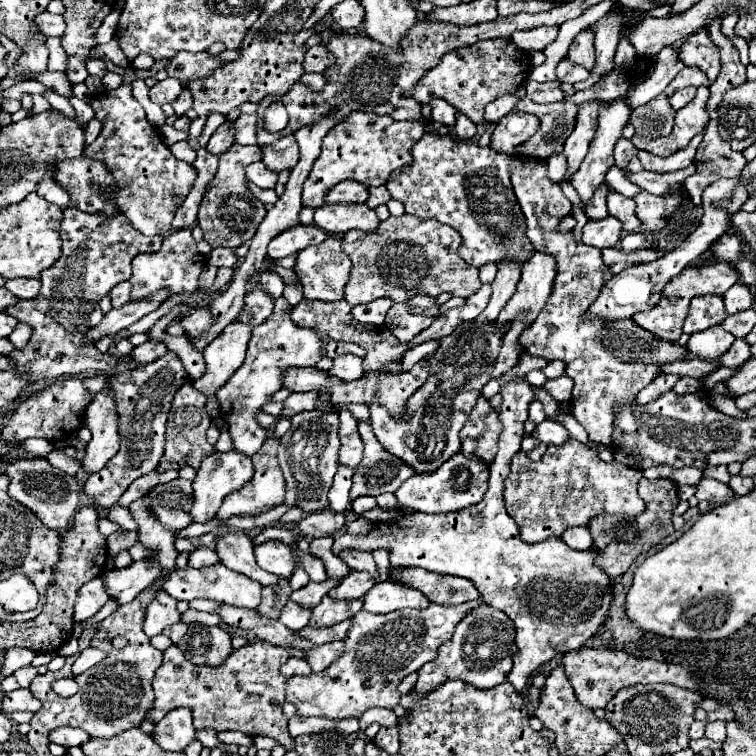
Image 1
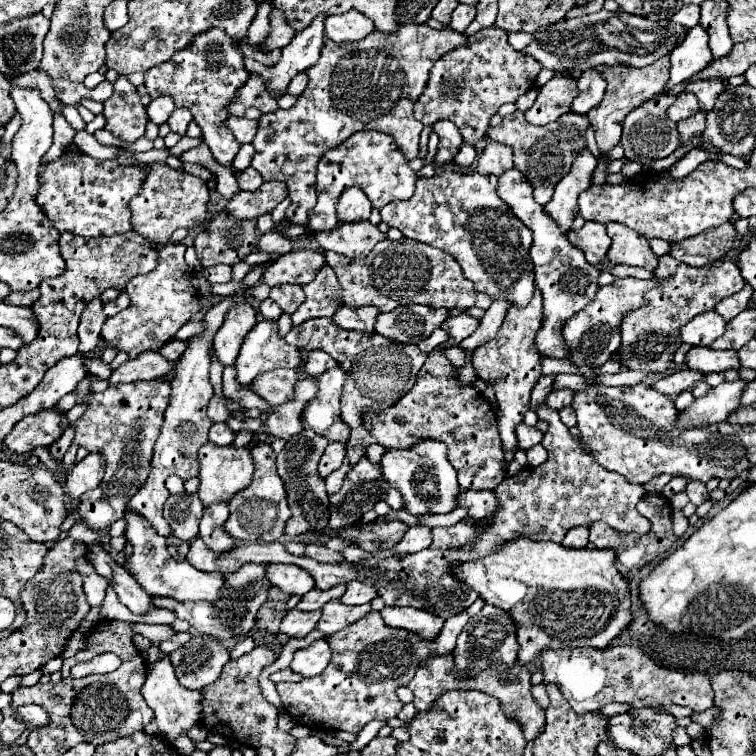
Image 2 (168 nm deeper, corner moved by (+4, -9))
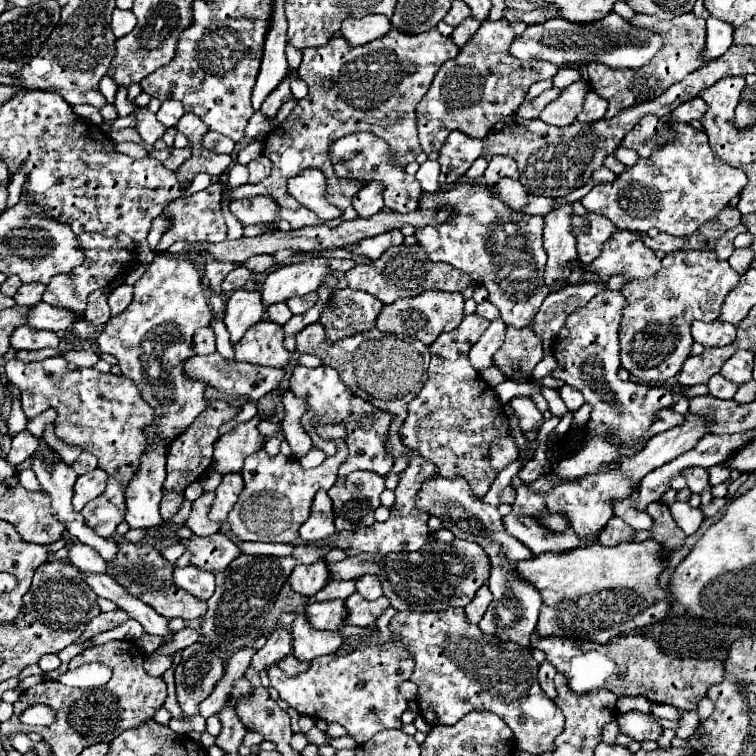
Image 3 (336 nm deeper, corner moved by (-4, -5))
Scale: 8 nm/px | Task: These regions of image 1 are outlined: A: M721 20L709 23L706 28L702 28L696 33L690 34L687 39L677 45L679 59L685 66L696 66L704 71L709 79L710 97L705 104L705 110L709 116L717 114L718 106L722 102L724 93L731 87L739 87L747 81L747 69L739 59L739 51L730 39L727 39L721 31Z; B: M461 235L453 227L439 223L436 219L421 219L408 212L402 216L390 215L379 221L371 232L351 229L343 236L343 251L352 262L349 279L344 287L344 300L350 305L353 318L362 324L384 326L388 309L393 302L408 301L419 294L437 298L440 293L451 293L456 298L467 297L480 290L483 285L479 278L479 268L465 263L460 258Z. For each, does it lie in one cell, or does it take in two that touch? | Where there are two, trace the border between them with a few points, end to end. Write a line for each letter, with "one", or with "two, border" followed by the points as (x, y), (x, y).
A: two, border (704, 28), (718, 48), (720, 59), (717, 77), (710, 83)
B: two, border (392, 302), (389, 298), (379, 297), (356, 304), (351, 308)

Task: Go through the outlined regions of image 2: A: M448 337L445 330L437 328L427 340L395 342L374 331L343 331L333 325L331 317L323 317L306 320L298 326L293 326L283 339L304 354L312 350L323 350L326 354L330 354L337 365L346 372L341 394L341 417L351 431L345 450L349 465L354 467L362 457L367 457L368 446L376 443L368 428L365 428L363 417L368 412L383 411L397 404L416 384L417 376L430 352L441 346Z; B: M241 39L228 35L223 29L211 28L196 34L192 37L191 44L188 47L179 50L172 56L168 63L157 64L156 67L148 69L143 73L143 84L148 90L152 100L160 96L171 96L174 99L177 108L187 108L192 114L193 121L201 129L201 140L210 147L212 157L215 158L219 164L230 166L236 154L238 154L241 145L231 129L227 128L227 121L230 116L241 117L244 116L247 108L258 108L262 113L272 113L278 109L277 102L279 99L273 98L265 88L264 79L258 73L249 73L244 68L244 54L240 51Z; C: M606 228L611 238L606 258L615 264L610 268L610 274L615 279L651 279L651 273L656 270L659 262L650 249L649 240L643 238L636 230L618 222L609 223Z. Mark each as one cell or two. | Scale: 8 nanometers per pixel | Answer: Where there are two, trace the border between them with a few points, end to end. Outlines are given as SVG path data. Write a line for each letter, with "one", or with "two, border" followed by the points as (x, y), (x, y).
A: one
B: two, border (250, 73), (228, 107), (230, 115)
C: two, border (615, 265), (634, 265), (651, 272)

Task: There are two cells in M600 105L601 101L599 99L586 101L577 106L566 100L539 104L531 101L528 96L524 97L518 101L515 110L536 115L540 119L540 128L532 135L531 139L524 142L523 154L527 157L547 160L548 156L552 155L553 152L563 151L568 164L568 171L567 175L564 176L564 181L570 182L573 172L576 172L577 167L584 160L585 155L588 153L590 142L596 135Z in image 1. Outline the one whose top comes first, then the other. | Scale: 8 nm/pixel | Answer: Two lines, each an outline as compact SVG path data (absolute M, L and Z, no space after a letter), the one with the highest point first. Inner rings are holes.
M526 96L518 101L515 110L534 114L540 119L538 131L523 144L525 156L547 160L553 152L563 151L564 141L575 127L576 104L566 100L539 104Z
M594 99L577 106L575 127L564 141L563 152L567 158L568 171L564 181L570 182L573 172L587 155L590 142L594 139L597 129L597 120L601 101Z

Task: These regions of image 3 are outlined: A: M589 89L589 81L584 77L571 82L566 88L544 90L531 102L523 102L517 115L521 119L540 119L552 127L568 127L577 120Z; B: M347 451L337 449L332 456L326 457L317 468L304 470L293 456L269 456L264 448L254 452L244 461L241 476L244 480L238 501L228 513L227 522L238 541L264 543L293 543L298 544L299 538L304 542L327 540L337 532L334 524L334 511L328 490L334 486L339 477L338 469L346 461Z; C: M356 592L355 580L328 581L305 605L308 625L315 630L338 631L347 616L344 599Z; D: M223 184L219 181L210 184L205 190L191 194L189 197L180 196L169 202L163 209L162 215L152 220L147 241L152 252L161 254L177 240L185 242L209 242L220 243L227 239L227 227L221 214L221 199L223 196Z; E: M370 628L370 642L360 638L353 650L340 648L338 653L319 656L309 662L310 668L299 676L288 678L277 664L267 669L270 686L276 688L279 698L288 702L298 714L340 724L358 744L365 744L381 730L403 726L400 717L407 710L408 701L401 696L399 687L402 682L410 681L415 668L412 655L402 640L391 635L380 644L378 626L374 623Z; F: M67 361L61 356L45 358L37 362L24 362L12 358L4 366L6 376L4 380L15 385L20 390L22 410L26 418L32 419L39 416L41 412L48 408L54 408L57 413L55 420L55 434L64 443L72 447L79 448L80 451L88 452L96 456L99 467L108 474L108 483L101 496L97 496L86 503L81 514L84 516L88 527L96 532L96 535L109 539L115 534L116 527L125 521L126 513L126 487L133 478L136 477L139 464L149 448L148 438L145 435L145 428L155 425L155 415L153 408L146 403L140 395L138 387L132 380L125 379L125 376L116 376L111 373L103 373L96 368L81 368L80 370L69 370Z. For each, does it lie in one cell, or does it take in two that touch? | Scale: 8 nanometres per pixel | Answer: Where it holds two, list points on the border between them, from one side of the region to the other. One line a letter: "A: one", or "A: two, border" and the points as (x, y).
A: two, border (561, 89), (559, 94), (541, 110), (539, 118)
B: two, border (327, 491), (321, 488), (313, 496), (309, 515), (298, 528), (299, 537)
C: two, border (311, 600), (321, 601), (337, 598), (343, 600)
D: two, border (162, 215), (168, 219), (170, 226), (160, 236), (158, 249), (161, 252)
E: one
F: one

